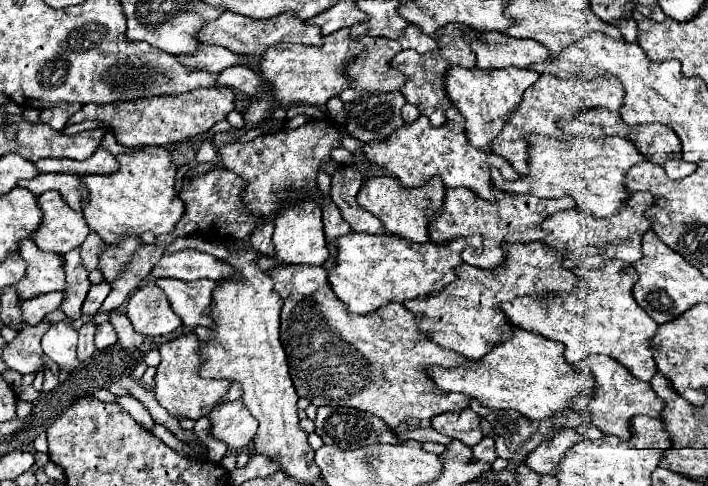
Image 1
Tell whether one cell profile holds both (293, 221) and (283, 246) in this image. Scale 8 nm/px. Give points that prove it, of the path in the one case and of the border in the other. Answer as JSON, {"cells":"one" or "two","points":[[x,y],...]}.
{"cells":"one","points":[[294,235]]}

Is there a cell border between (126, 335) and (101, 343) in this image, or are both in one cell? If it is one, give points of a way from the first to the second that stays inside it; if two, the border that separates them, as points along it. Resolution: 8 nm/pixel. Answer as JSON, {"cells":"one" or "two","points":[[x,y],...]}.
{"cells":"two","points":[[110,321],[110,324],[112,324],[117,334],[117,343]]}

